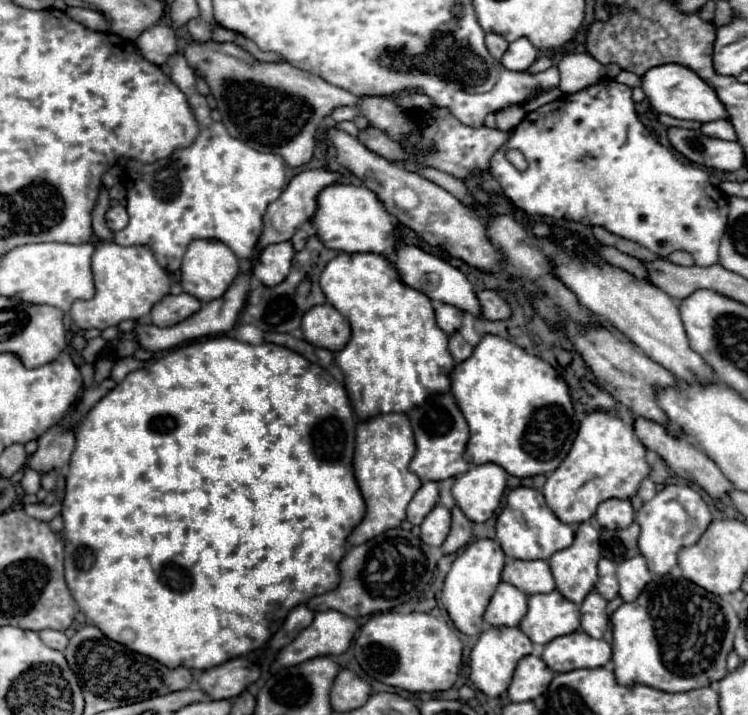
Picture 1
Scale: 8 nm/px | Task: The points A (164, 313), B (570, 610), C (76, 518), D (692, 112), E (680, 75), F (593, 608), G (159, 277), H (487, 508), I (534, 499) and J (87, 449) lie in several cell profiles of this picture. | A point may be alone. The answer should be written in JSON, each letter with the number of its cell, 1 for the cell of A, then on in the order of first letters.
{"A":1,"B":2,"C":3,"D":4,"E":4,"F":5,"G":6,"H":7,"I":8,"J":3}

